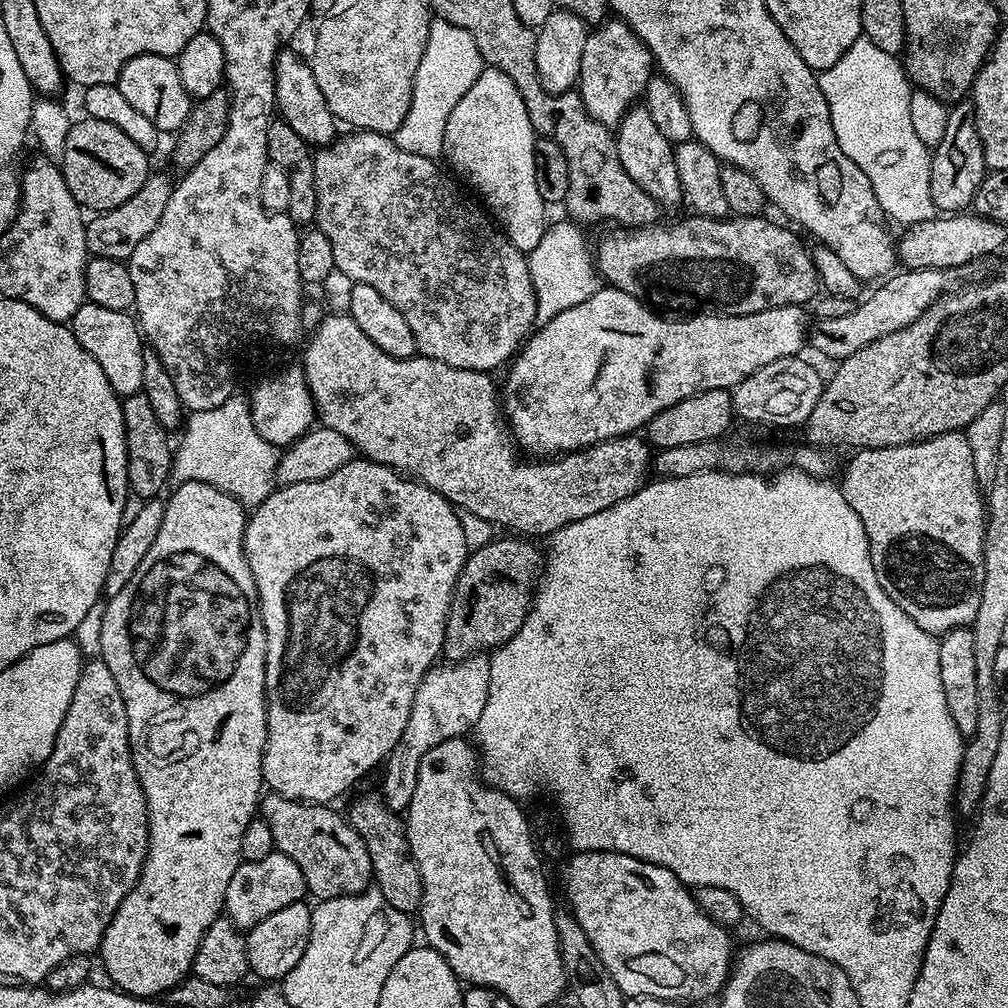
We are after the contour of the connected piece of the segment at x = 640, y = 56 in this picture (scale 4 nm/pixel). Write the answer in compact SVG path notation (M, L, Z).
M608 18L603 24L593 27L586 38L586 50L582 50L582 66L578 81L578 91L590 118L602 122L610 130L615 129L627 114L628 109L643 97L653 64L652 51L636 37L634 30L630 30L626 21L619 18Z

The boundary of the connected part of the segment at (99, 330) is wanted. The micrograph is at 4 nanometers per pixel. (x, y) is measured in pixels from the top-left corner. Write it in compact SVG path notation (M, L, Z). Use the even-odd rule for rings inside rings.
M86 302L74 314L70 327L82 350L86 350L86 354L90 354L90 358L94 358L94 362L102 366L102 374L106 374L106 382L110 382L117 396L133 396L143 389L142 370L146 341L139 323L128 312L106 310L106 306Z

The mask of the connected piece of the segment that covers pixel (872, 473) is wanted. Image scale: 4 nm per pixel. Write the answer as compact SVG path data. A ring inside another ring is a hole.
M963 431L947 432L932 436L929 440L921 440L914 444L899 444L893 448L862 448L855 453L856 457L844 468L844 481L839 481L838 487L844 493L844 500L858 514L868 539L870 562L874 562L874 574L878 574L878 582L892 601L922 630L933 634L945 634L952 628L962 628L971 625L972 619L978 614L978 602L984 577L984 522L986 519L986 500L982 495L982 481L974 474L974 454L970 454L968 437Z

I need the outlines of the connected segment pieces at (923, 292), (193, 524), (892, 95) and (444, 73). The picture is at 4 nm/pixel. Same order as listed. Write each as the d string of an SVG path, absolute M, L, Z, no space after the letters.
M914 268L898 272L889 275L881 283L885 283L881 288L874 289L868 297L865 295L850 314L819 321L817 328L820 329L813 336L811 333L810 344L813 344L822 355L829 356L832 362L845 360L850 354L862 350L862 346L891 332L908 328L910 322L919 318L949 287L949 273L938 268Z
M186 482L177 487L177 492L172 497L167 497L164 506L164 517L162 518L162 530L158 530L158 538L154 538L154 546L150 546L150 550L146 553L146 558L142 558L142 566L138 566L138 570L134 570L134 574L126 582L126 586L115 589L111 593L112 597L107 597L104 604L104 613L102 614L102 646L100 647L99 659L106 662L106 666L110 666L110 674L114 674L114 682L118 682L118 690L122 690L122 702L126 706L126 718L128 719L128 737L130 738L130 746L132 747L132 761L134 762L134 770L140 779L140 785L144 791L146 798L146 806L148 807L148 853L144 859L144 865L140 871L138 882L132 888L132 892L126 896L122 903L118 906L118 910L114 914L114 918L110 922L110 926L106 926L104 937L98 949L98 957L104 963L104 968L108 971L108 976L113 985L119 991L126 992L130 996L139 996L141 998L160 998L163 997L171 988L175 988L177 984L181 984L184 979L192 972L192 959L198 954L198 946L202 942L202 938L206 934L206 930L218 919L221 919L224 912L224 899L226 898L226 886L230 882L230 878L234 878L234 870L240 863L240 847L242 846L242 833L246 830L248 823L257 815L258 805L262 799L262 785L264 784L264 775L262 774L262 758L264 757L264 747L266 746L266 738L268 737L268 697L265 693L266 686L266 630L262 622L262 614L260 613L260 599L258 598L258 590L254 582L254 574L250 570L250 566L246 562L246 554L244 553L244 526L246 523L246 509L243 504L240 504L230 494L226 494L222 490L218 490L209 484L202 482Z
M858 39L834 66L819 73L818 83L826 102L830 106L830 118L838 146L870 178L870 186L876 195L876 202L885 217L897 220L904 226L911 226L923 220L933 219L938 210L930 198L930 166L932 154L930 148L918 139L911 130L910 100L906 98L906 89L910 86L901 61L893 53L878 50L874 42Z
M439 18L433 19L428 26L424 57L414 80L410 110L394 134L396 144L402 146L402 150L410 150L410 154L429 158L443 157L444 131L450 110L462 102L462 94L474 86L481 70L478 46L474 46L474 38L469 32L462 30L462 26L454 26Z

